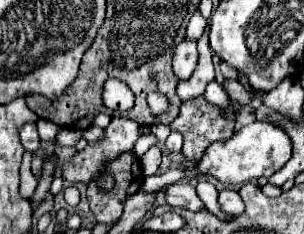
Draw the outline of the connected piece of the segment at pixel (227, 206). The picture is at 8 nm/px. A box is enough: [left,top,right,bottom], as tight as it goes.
[219,189,245,217]

